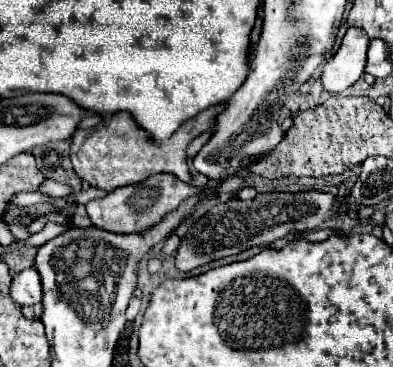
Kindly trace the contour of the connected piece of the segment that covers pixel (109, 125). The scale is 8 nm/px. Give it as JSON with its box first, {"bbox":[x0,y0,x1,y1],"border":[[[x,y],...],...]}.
{"bbox":[70,103,226,191],"border":[[[226,103],[204,109],[194,119],[188,119],[186,123],[182,123],[182,127],[178,127],[178,131],[166,143],[154,143],[154,139],[148,135],[148,131],[142,131],[142,127],[138,127],[132,121],[130,113],[106,115],[100,125],[90,127],[90,129],[80,129],[72,137],[70,157],[72,157],[74,171],[86,183],[90,183],[92,187],[104,189],[104,191],[114,191],[118,187],[144,181],[146,177],[150,177],[154,173],[172,173],[172,175],[180,177],[182,181],[192,183],[192,175],[190,175],[188,163],[186,163],[186,147],[190,145],[192,139],[196,139],[206,129],[210,129],[214,125],[216,117],[224,109],[226,109]]]}

